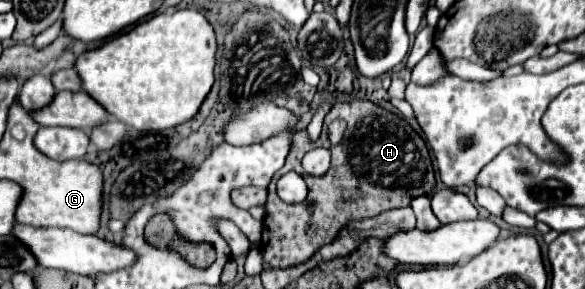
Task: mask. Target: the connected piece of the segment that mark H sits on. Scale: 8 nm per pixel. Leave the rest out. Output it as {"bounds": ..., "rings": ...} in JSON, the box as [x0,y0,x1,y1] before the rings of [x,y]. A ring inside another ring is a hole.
{"bounds":[262,100,436,270],"rings":[[[354,100],[354,102],[334,104],[334,108],[324,118],[324,130],[322,130],[322,136],[318,142],[310,142],[308,136],[294,136],[286,164],[282,166],[282,174],[286,174],[290,170],[298,172],[306,180],[306,184],[310,188],[310,194],[308,194],[310,200],[306,200],[302,204],[294,204],[294,206],[284,204],[284,202],[280,202],[280,198],[276,194],[278,180],[274,178],[270,182],[268,202],[266,202],[266,218],[264,218],[264,230],[262,230],[262,254],[264,254],[264,268],[266,270],[268,268],[290,268],[290,266],[302,264],[304,260],[310,260],[322,246],[334,242],[340,236],[340,230],[344,230],[350,222],[372,218],[372,216],[378,216],[380,212],[392,210],[392,208],[410,206],[410,202],[416,196],[428,196],[436,188],[432,160],[430,160],[426,142],[420,138],[420,134],[404,118],[372,104],[370,100]],[[336,118],[346,120],[346,132],[344,132],[342,142],[338,146],[330,148],[326,130],[330,126],[330,122]],[[316,146],[326,146],[332,150],[332,166],[330,166],[328,174],[324,174],[320,178],[306,174],[300,164],[302,156]]]}

